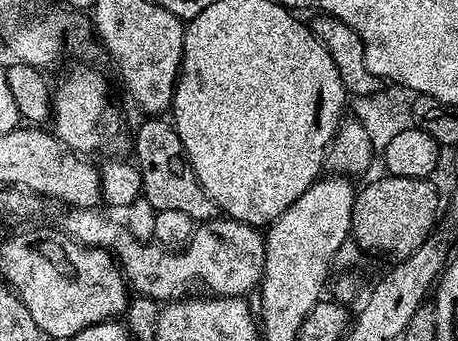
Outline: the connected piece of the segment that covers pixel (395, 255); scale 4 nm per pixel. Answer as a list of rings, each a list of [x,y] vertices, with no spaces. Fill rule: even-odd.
[[[381,176],[356,191],[351,238],[360,251],[396,263],[415,254],[432,235],[439,210],[439,192],[432,179]]]

